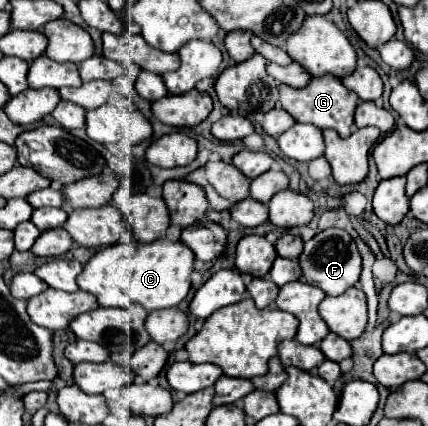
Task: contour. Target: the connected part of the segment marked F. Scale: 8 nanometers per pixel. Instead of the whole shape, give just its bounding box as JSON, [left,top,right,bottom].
[298,229,362,295]

